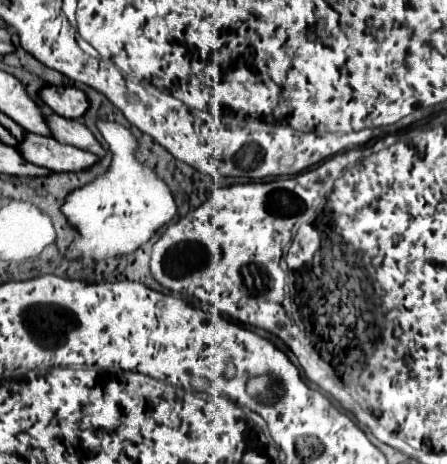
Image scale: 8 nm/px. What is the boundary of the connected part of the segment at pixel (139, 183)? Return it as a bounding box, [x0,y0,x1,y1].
[60,118,178,262]

